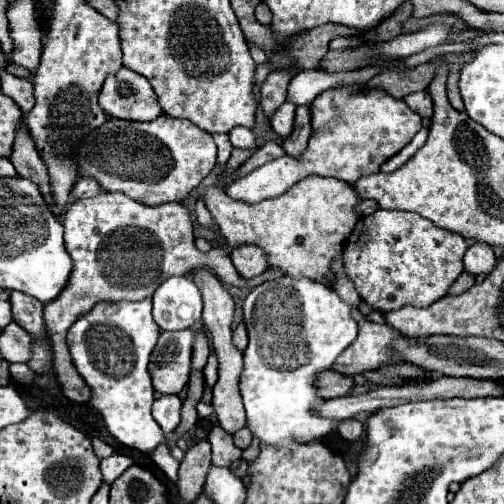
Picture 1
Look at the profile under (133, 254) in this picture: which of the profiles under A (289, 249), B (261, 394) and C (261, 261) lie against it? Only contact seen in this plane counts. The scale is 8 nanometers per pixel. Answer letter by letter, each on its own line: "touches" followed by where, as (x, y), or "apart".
A: touches (279, 267)
B: touches (267, 281)
C: touches (242, 274)

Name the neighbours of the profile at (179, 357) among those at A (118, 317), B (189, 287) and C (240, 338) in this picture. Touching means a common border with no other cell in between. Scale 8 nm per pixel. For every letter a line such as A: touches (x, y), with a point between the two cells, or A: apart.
A: touches (149, 361)
B: touches (178, 330)
C: apart

